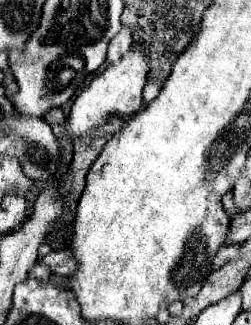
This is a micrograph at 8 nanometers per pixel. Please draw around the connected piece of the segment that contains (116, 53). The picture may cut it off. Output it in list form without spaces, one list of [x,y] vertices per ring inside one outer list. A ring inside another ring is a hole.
[[[122,27],[118,31],[118,35],[110,41],[110,47],[108,47],[108,63],[116,63],[132,45],[132,31],[128,27]]]

